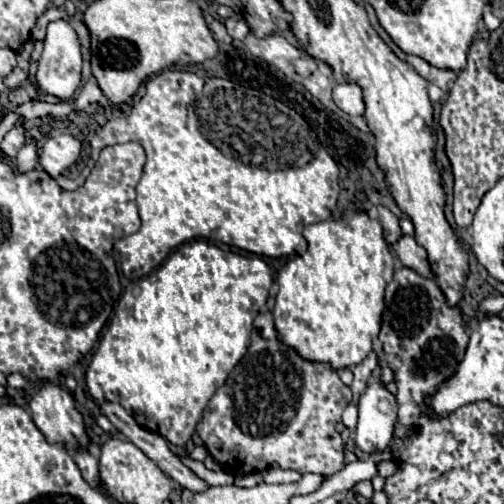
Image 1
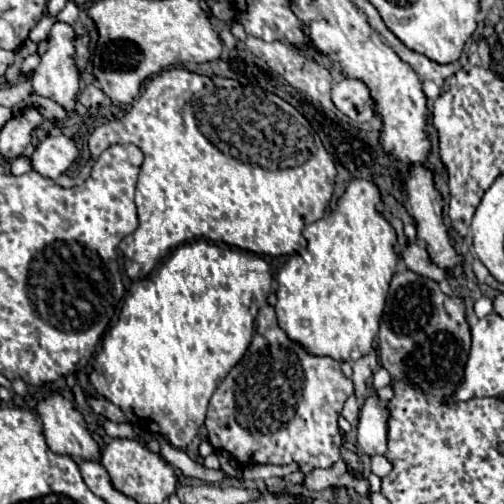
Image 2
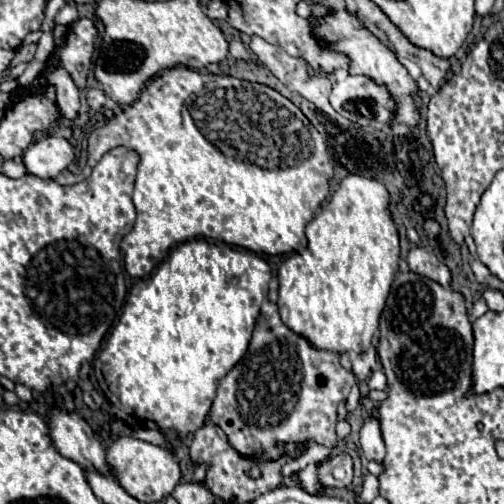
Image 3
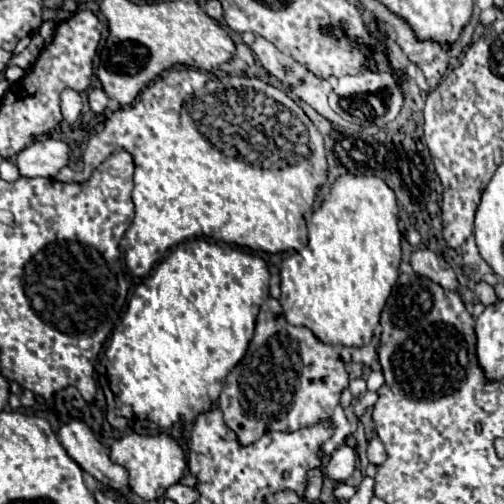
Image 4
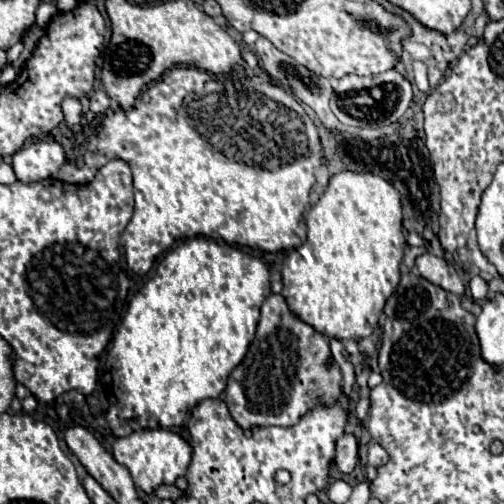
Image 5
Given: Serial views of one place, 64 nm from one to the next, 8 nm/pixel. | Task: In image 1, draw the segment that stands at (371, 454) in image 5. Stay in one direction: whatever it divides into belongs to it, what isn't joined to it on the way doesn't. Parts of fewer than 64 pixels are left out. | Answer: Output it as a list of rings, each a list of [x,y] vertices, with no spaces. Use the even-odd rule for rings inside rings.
[[[380,380],[366,386],[358,400],[356,448],[362,452],[378,452],[390,446],[398,420],[398,402]]]

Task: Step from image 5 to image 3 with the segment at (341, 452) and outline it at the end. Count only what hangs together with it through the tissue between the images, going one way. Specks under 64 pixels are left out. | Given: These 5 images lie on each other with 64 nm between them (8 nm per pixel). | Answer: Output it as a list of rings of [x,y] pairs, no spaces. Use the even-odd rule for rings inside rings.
[[[334,454],[318,466],[320,486],[350,488],[353,478],[353,460],[348,454]]]

